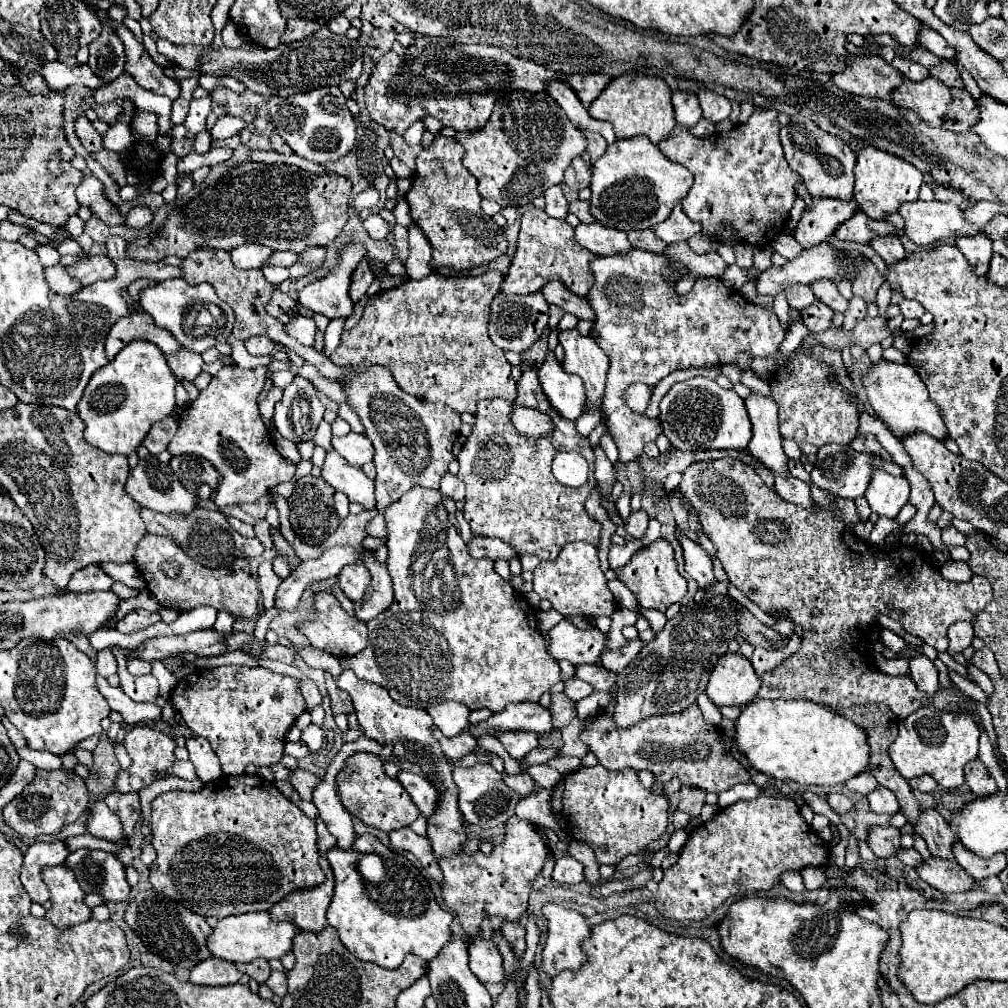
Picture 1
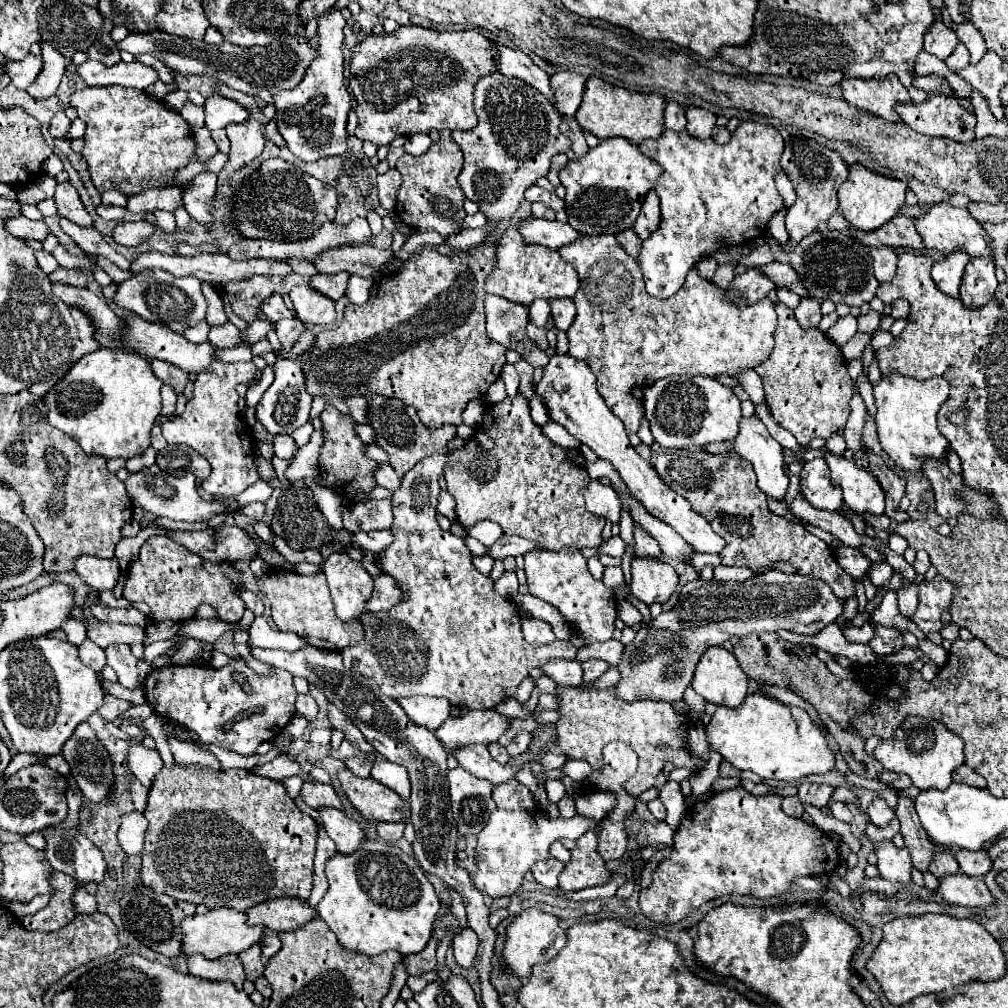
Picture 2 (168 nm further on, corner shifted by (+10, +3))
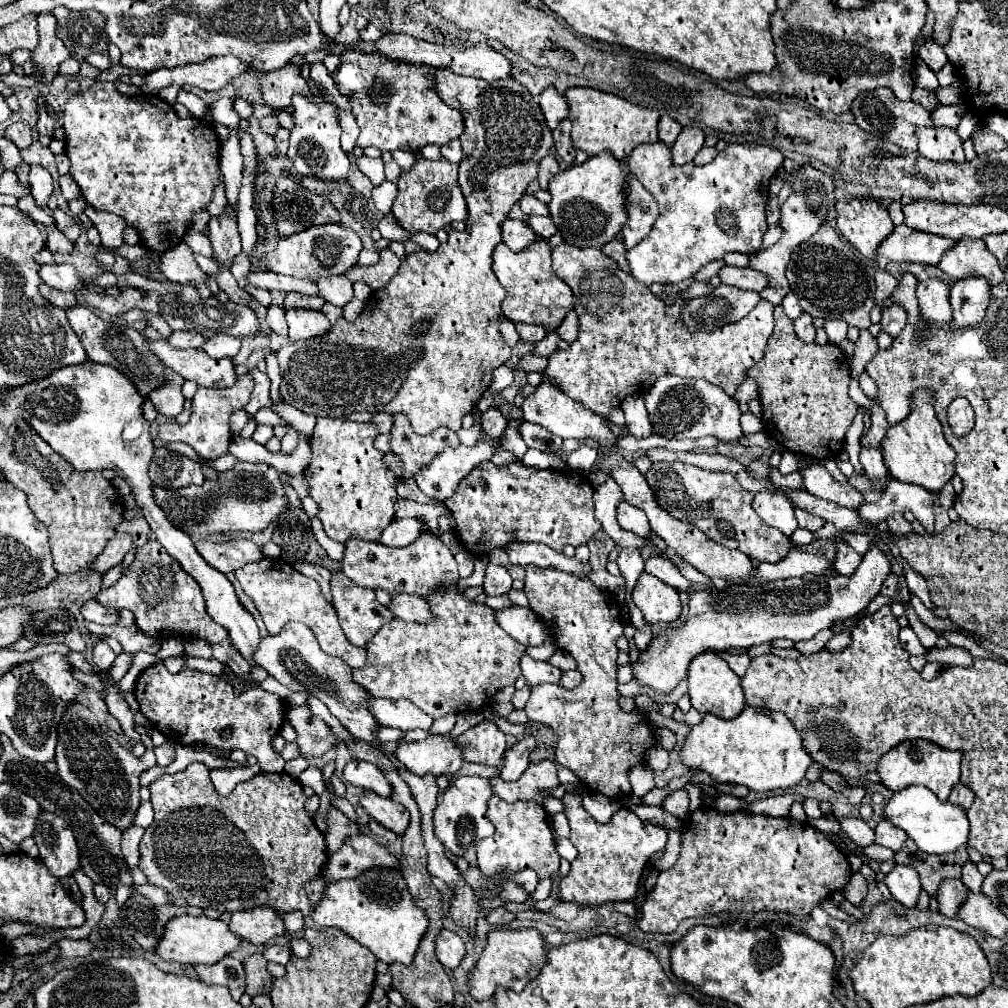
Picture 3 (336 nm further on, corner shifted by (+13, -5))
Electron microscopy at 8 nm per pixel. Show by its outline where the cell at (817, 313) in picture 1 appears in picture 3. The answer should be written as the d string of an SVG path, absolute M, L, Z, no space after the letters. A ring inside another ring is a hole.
M802 314L800 318L794 320L794 332L798 334L798 338L802 342L814 342L814 334L816 334L816 328L812 324L812 316L810 314Z

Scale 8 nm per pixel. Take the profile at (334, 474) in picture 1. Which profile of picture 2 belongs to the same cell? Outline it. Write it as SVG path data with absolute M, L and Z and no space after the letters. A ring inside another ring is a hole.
M307 422L305 426L301 426L301 428L297 428L297 430L293 430L293 440L297 442L297 446L299 448L303 448L307 442L309 442L309 436L311 436L311 432L313 432L313 426Z

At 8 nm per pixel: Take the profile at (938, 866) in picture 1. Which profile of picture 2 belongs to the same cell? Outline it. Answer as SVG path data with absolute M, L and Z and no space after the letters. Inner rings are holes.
M967 874L943 876L939 880L939 892L943 894L945 902L955 906L967 908L987 908L995 904L989 888L981 878L971 878Z

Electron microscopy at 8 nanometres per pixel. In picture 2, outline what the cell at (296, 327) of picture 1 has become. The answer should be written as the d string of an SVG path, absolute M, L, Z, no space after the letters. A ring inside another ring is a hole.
M255 320L253 324L249 322L247 328L241 330L241 340L243 340L243 342L251 342L251 344L255 344L255 342L259 342L261 338L267 336L269 326L271 326L269 322L261 322L261 320Z

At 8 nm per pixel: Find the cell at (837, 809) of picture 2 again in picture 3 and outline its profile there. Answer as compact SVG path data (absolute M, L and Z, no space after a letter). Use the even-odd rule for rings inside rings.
M842 816L842 818L838 818L838 824L842 826L844 834L850 840L854 840L858 846L870 846L870 844L874 844L874 832L872 832L872 828L864 820Z

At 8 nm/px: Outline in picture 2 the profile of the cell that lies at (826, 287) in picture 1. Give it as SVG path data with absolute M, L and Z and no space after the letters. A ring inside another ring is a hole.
M771 262L771 264L765 264L765 266L757 266L769 280L773 280L779 288L787 288L795 294L799 294L801 298L809 296L807 294L807 288L801 284L799 280L799 274L787 266L787 264L781 264L781 262Z

